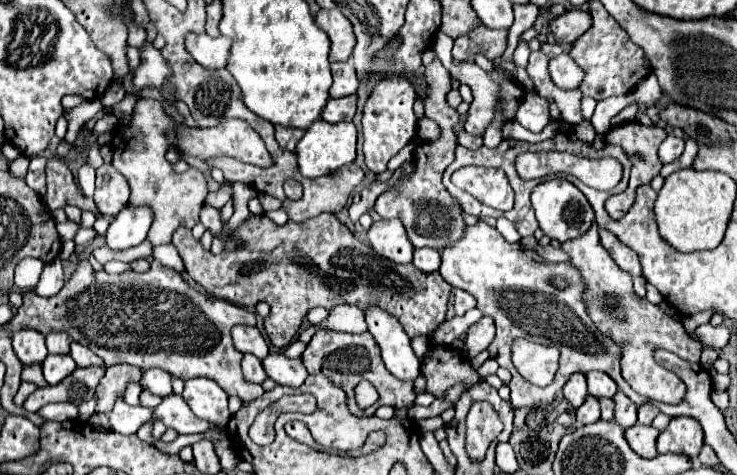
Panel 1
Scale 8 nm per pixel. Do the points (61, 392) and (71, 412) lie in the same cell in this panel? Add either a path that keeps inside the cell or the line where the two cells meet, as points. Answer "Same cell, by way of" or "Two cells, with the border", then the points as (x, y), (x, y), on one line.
Two cells, with the border (38, 413), (40, 411), (40, 408), (43, 408), (46, 404), (49, 403), (72, 402), (72, 404), (75, 404), (78, 407)

